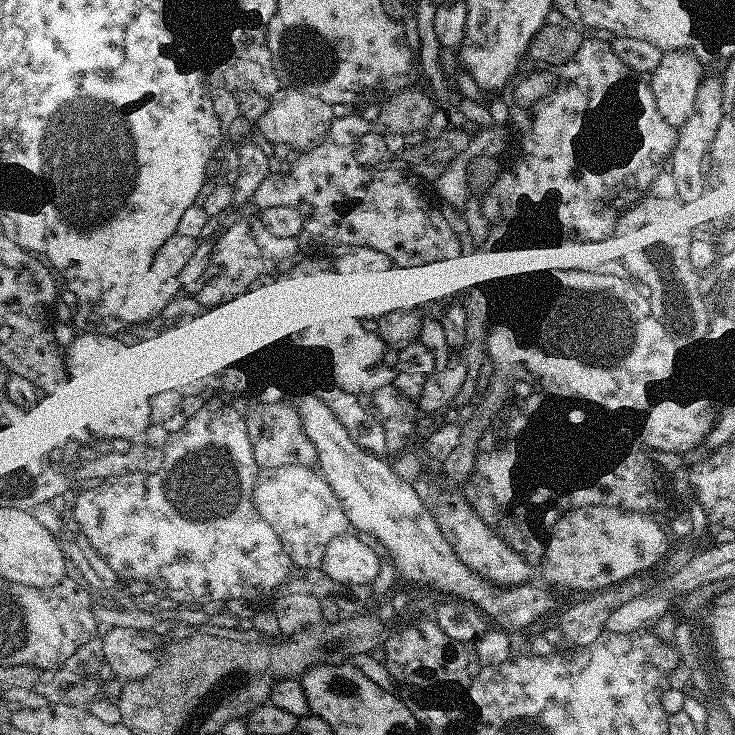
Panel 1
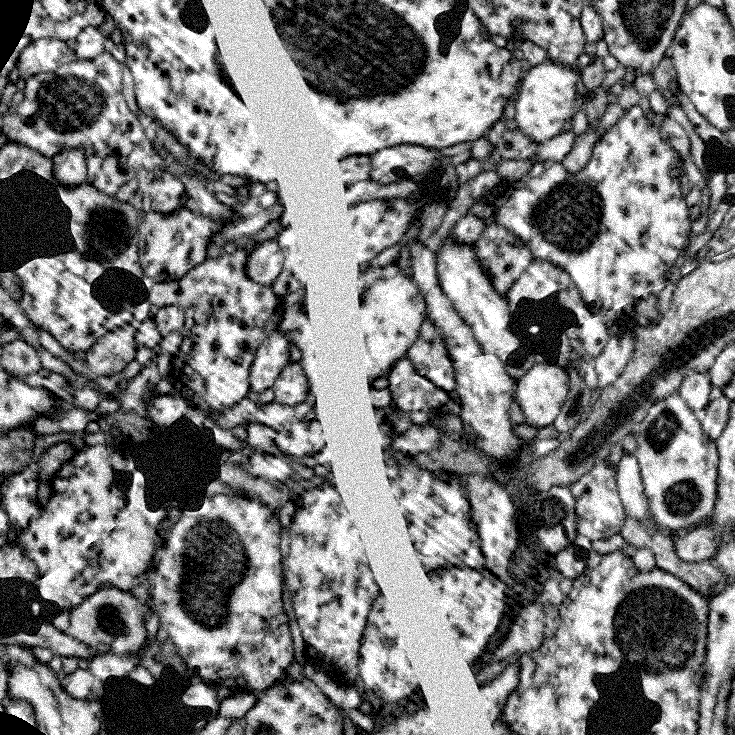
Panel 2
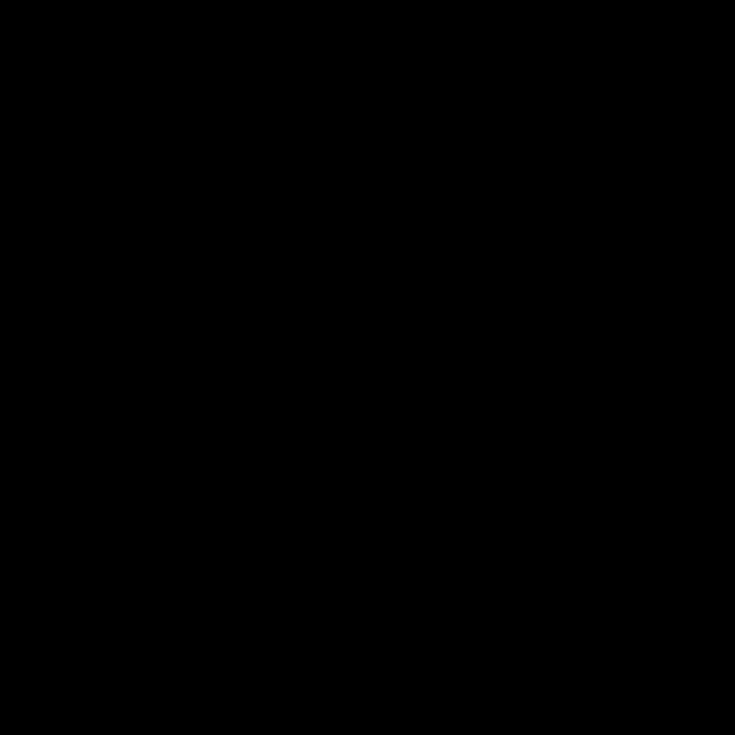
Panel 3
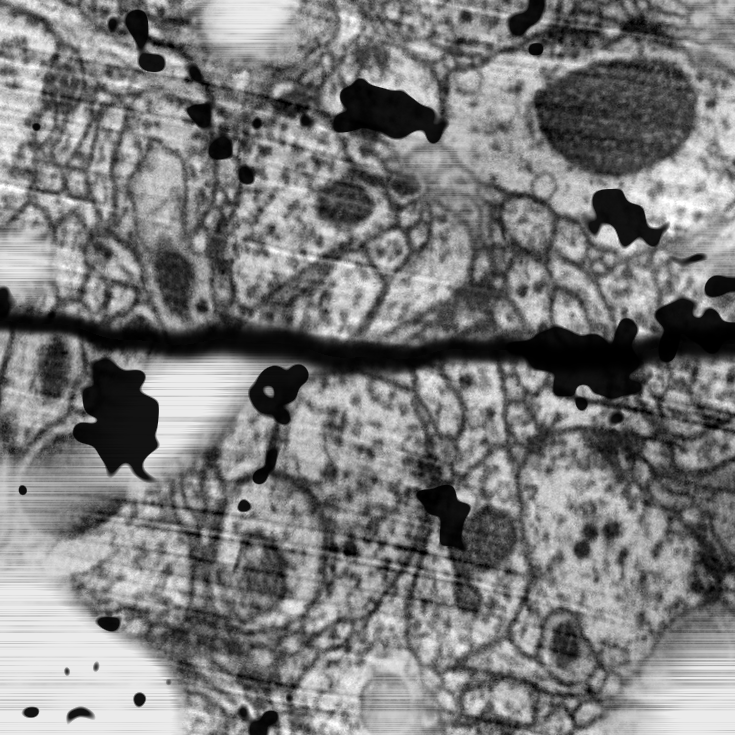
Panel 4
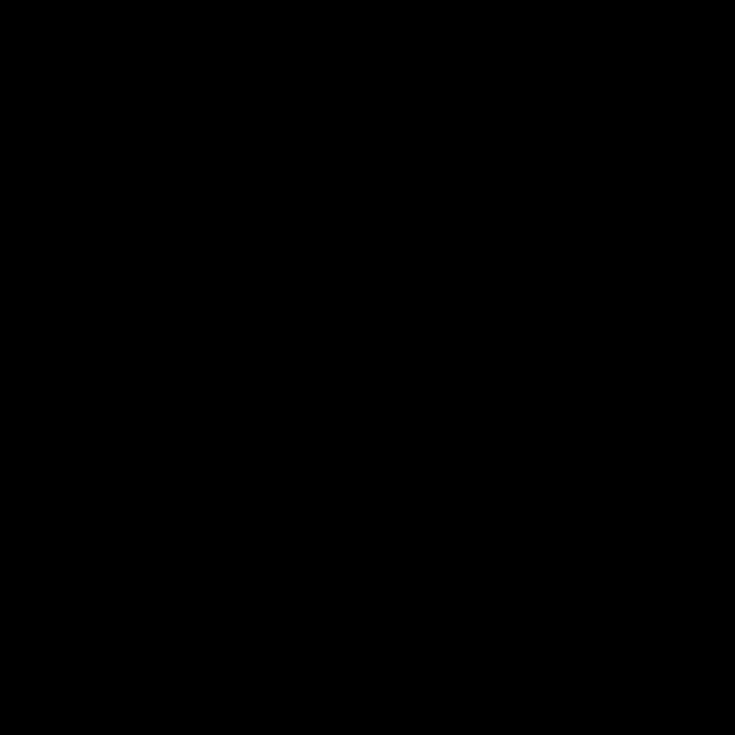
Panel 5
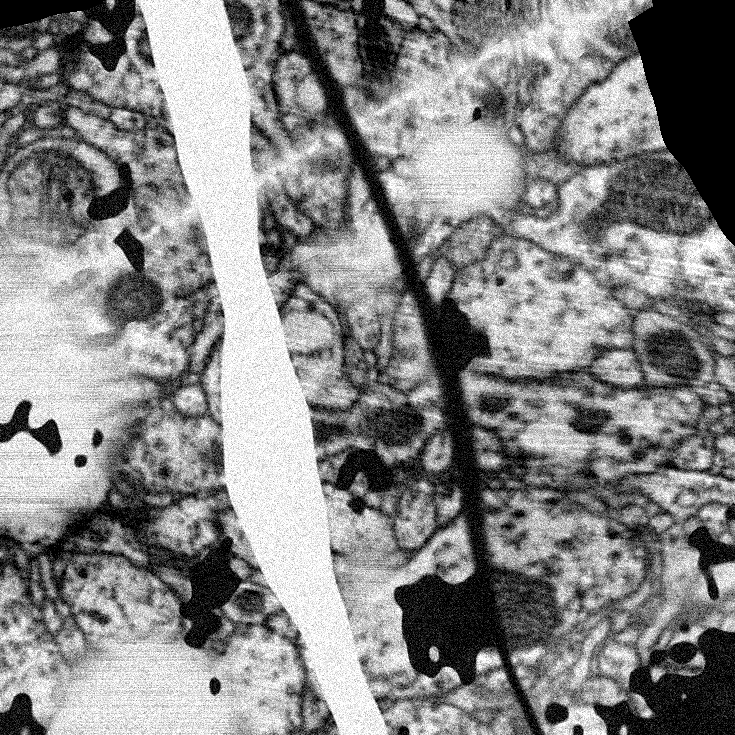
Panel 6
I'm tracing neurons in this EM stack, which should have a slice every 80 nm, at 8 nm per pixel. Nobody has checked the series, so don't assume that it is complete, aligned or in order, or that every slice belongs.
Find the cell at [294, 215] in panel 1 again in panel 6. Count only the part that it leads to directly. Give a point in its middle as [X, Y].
[438, 456]

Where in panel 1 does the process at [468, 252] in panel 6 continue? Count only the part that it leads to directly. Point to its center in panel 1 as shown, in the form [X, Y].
[410, 110]

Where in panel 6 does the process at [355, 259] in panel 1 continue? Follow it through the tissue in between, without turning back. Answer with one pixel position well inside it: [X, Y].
[363, 320]

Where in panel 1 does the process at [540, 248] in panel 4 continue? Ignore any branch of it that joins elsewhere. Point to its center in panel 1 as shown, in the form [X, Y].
[179, 249]

